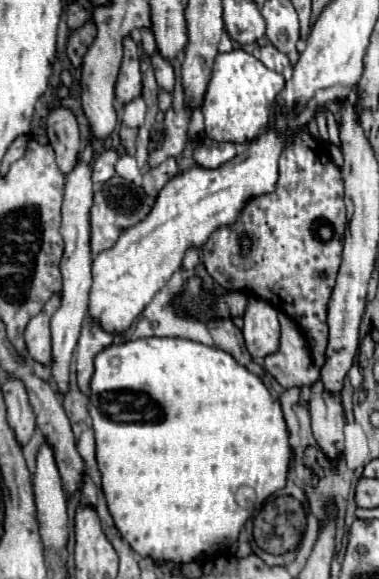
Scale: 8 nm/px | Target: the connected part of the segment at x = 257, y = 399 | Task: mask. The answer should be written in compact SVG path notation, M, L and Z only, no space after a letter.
M147 337L119 345L109 345L107 349L103 349L103 353L99 353L99 357L95 357L89 413L93 419L95 441L97 441L97 465L103 481L101 487L107 499L109 513L123 539L141 557L151 557L155 561L171 561L171 563L191 563L199 561L201 555L215 555L221 549L229 549L237 541L239 531L253 513L253 509L243 509L237 505L235 501L237 489L243 485L253 487L257 493L257 505L261 505L267 497L271 497L271 493L283 489L283 485L287 483L293 449L289 445L289 429L281 405L273 397L269 387L261 381L261 377L251 373L247 367L239 365L229 353L221 349L207 347L203 343L195 343L189 339L161 339L161 337Z

